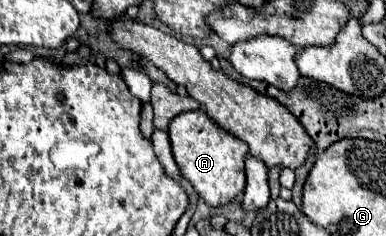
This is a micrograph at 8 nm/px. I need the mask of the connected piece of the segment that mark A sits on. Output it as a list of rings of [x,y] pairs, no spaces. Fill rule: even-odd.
[[[202,109],[176,115],[170,123],[168,135],[182,177],[186,177],[192,183],[192,187],[210,207],[226,205],[238,193],[244,191],[246,185],[244,157],[248,153],[248,145],[234,137],[232,133],[228,133],[226,129],[218,127]]]

